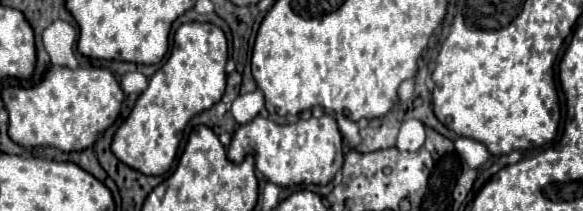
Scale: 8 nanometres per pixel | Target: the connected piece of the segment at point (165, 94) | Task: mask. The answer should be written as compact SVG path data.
M181 25L175 31L175 43L167 63L151 77L149 87L137 99L131 115L117 129L111 143L115 157L145 175L165 175L177 157L187 123L221 101L227 79L227 55L227 37L217 25Z

